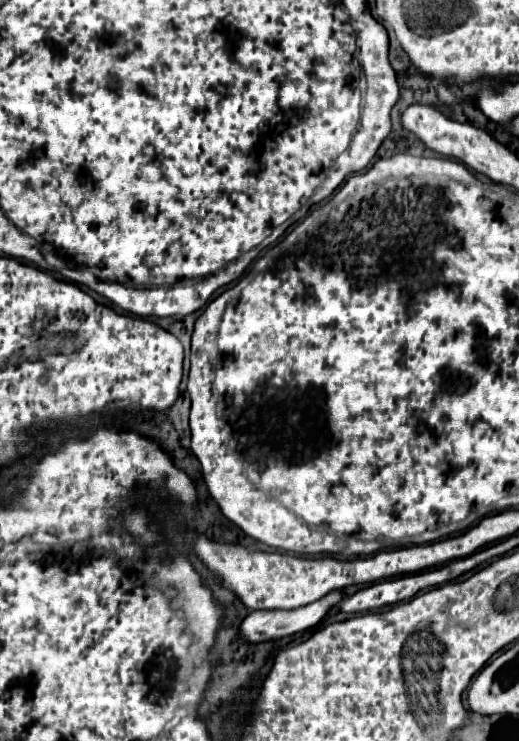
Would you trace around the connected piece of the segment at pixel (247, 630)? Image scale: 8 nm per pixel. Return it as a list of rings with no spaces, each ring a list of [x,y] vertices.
[[[332,591],[316,603],[298,607],[298,609],[270,609],[270,611],[252,611],[242,627],[240,637],[250,643],[262,643],[294,635],[298,631],[310,629],[320,623],[320,619],[340,603],[342,591]]]

